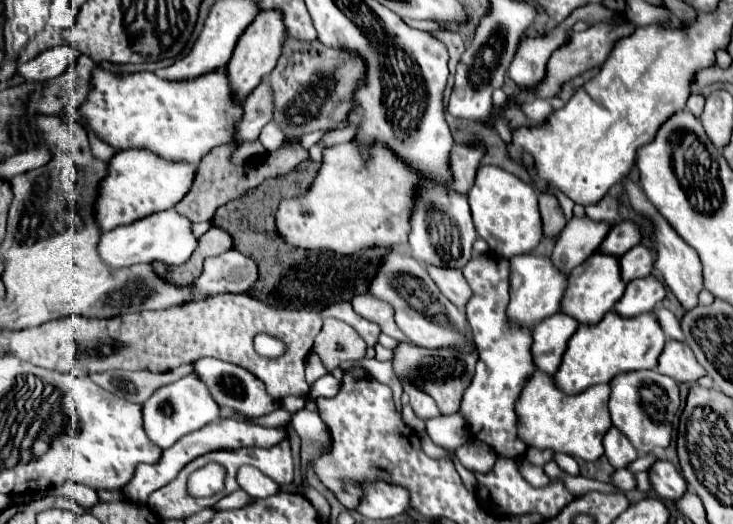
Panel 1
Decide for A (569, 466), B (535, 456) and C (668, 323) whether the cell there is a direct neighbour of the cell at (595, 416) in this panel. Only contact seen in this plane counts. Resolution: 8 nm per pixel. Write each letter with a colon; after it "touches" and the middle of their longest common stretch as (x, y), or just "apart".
A: touches (565, 453)
B: touches (542, 449)
C: apart

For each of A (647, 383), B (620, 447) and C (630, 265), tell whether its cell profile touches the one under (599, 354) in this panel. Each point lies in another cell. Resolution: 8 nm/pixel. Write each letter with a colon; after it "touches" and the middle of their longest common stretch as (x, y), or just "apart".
A: touches (630, 371)
B: apart
C: apart

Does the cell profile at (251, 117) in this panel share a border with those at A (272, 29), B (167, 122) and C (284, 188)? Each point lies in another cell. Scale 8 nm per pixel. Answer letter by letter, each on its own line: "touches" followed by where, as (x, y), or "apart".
A: touches (254, 89)
B: touches (239, 122)
C: apart

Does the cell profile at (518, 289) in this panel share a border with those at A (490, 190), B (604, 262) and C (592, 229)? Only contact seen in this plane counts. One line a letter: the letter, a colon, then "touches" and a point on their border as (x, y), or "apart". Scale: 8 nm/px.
A: touches (519, 254)
B: touches (563, 293)
C: touches (557, 267)

